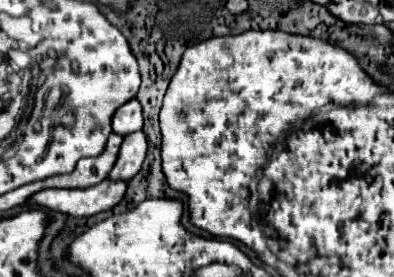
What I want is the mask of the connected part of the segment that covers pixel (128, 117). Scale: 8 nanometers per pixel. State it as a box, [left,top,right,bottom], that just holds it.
[112,98,142,136]

